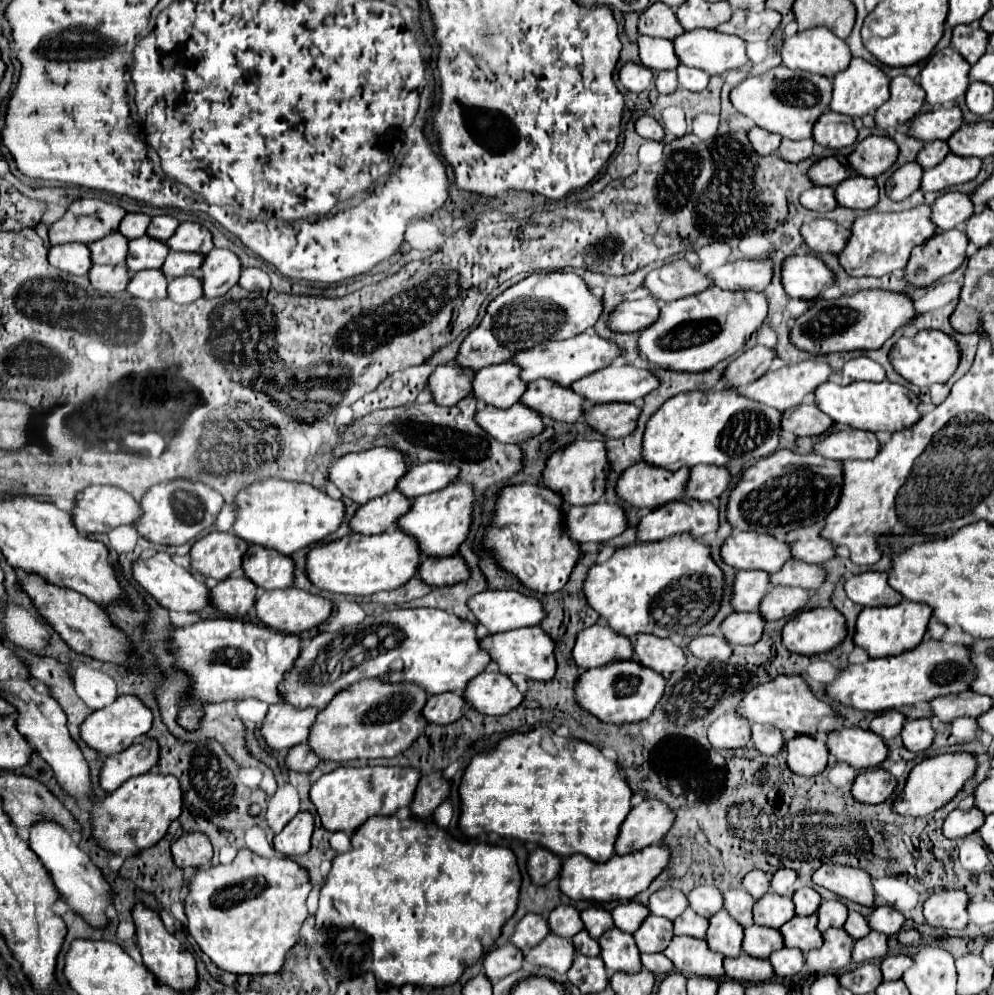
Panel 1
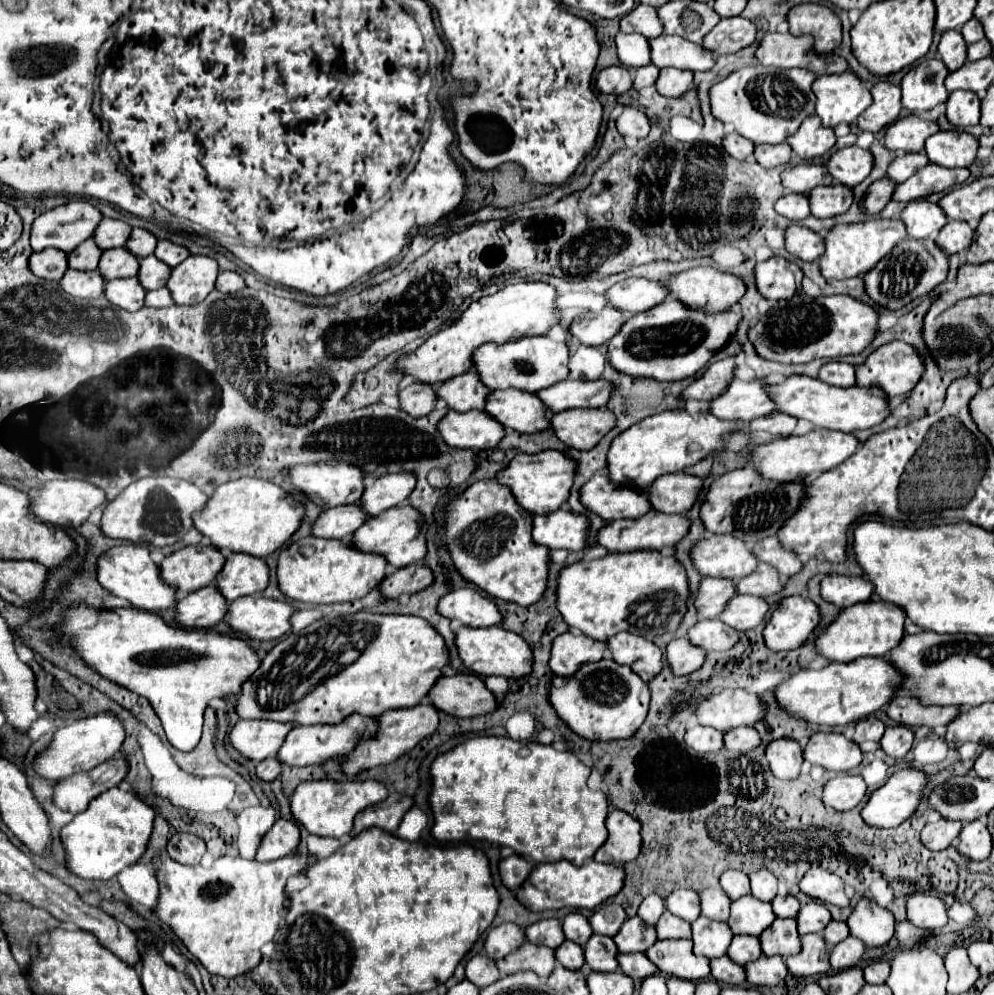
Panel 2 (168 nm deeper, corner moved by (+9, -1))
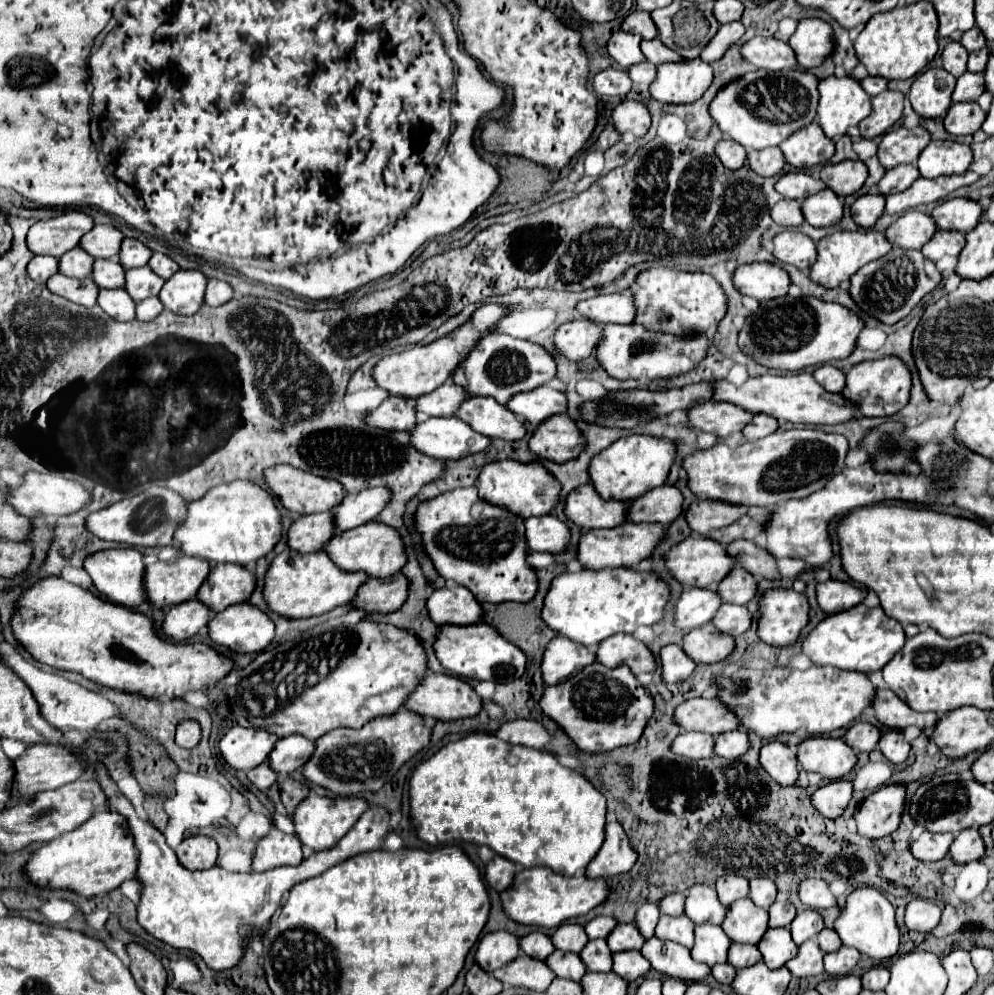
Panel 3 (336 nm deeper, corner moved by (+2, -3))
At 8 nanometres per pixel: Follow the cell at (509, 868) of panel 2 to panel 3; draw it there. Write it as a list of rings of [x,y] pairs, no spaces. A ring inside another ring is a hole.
[[[494,857],[486,867],[486,881],[496,889],[504,891],[508,885],[512,885],[512,877],[516,877],[518,869],[512,865],[512,861],[504,861],[504,857]]]

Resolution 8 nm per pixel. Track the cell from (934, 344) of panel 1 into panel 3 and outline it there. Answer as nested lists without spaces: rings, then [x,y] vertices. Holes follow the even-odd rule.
[[[882,357],[876,361],[862,361],[854,365],[846,375],[846,387],[842,395],[858,405],[858,411],[864,417],[888,417],[898,413],[910,399],[912,373],[900,361],[900,357]]]

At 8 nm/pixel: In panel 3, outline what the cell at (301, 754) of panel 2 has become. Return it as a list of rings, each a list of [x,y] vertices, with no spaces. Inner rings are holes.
[[[284,737],[268,755],[268,763],[276,773],[292,773],[304,767],[304,761],[312,757],[312,749],[316,749],[316,745],[308,741],[308,737]]]

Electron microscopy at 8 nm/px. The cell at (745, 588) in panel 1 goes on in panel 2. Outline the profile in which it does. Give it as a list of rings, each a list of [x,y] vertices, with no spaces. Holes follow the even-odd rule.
[[[703,577],[699,583],[697,597],[693,601],[699,619],[715,619],[725,603],[735,595],[735,583],[731,579],[709,579]]]

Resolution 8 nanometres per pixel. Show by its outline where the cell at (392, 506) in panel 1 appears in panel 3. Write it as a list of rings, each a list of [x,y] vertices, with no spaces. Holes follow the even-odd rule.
[[[332,511],[302,515],[298,521],[292,523],[288,531],[288,547],[296,551],[318,551],[326,545],[336,533],[336,521],[332,521]]]

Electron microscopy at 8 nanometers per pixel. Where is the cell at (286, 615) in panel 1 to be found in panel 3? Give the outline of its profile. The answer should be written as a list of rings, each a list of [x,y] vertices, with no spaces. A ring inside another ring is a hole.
[[[238,603],[214,615],[208,625],[210,639],[238,653],[264,651],[274,635],[274,621],[256,605]]]

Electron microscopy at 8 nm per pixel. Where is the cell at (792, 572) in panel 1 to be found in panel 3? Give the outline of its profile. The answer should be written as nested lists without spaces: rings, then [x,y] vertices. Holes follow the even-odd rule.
[[[736,567],[718,585],[718,593],[724,599],[724,603],[736,603],[736,605],[746,605],[756,595],[756,591],[758,591],[756,577],[752,577],[752,573],[740,567]]]

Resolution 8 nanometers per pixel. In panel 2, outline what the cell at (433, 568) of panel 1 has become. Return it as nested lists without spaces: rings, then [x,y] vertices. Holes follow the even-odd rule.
[[[417,563],[413,567],[405,567],[405,571],[393,571],[385,575],[383,581],[379,583],[379,591],[385,599],[399,599],[399,595],[417,593],[429,587],[431,583],[433,583],[431,571],[425,565]]]

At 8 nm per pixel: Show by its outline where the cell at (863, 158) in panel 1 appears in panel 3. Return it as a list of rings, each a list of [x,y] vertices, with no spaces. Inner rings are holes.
[[[846,159],[846,161],[840,161],[836,165],[828,163],[822,167],[820,171],[820,179],[834,191],[838,193],[840,197],[846,197],[846,195],[852,195],[856,193],[864,181],[868,177],[868,169],[862,161],[852,161],[852,159]]]

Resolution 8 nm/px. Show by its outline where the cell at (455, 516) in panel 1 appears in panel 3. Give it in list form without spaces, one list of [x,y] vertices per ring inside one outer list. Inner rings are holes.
[[[368,521],[356,529],[338,533],[324,545],[330,559],[344,571],[364,571],[370,577],[392,577],[402,571],[402,567],[408,563],[406,545],[398,533],[398,529],[382,523],[382,521]]]

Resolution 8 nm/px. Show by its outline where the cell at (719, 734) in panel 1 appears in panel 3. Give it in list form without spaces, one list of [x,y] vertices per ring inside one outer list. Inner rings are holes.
[[[682,731],[674,743],[672,749],[692,757],[692,759],[702,759],[702,757],[712,757],[714,755],[714,735],[710,733],[700,733],[700,731]]]

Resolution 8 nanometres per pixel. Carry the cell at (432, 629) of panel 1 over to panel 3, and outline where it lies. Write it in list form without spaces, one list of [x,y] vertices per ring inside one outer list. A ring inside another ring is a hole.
[[[332,619],[332,621],[326,621],[322,625],[316,625],[316,627],[308,629],[308,631],[304,631],[296,641],[280,643],[280,645],[274,645],[274,647],[262,651],[248,667],[242,669],[238,683],[232,685],[232,687],[228,687],[228,699],[230,699],[232,715],[236,717],[236,721],[242,727],[250,725],[250,727],[256,727],[256,729],[266,729],[270,733],[276,733],[278,737],[288,737],[288,735],[300,733],[300,735],[304,735],[308,739],[318,739],[318,737],[322,737],[324,733],[328,733],[332,729],[338,729],[338,727],[360,729],[364,723],[368,723],[368,721],[372,721],[376,717],[386,717],[386,715],[396,713],[404,705],[404,701],[408,699],[408,695],[412,693],[412,689],[416,689],[416,685],[420,685],[420,681],[426,677],[426,673],[428,673],[426,651],[420,645],[420,641],[416,641],[416,637],[412,637],[412,633],[408,633],[408,629],[396,629],[396,625],[378,623],[378,621],[370,621],[370,619],[362,619],[354,627],[342,627],[342,621]]]

